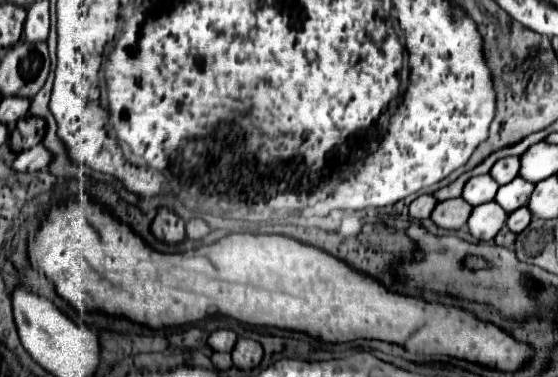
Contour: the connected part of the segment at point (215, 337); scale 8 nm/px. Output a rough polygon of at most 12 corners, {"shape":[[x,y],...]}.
{"shape":[[218,329],[208,337],[212,351],[230,353],[236,333]]}

